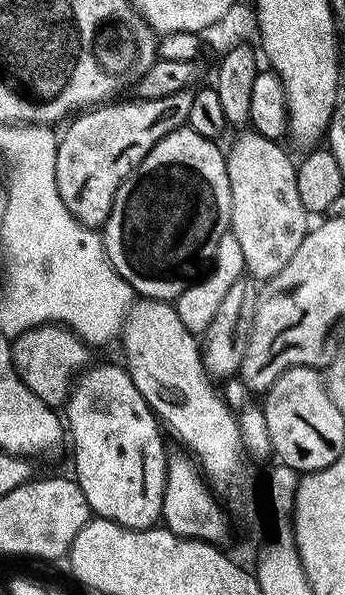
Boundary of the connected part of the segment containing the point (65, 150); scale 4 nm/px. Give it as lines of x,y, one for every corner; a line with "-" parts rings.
189,88
176,91
176,95
164,95
164,99
148,99
147,101
133,99
134,101
122,101
119,105
102,103
97,107
90,107
79,112
69,122
71,125
63,131
62,137
57,138
56,187
60,191
60,199
64,199
64,207
68,207
70,214
81,225
97,230
106,224
120,183
128,179
130,172
142,162
144,155
148,155
148,151
152,151
152,147
156,147
156,143
160,143
160,139
164,139
164,135
186,125
193,98
194,89

